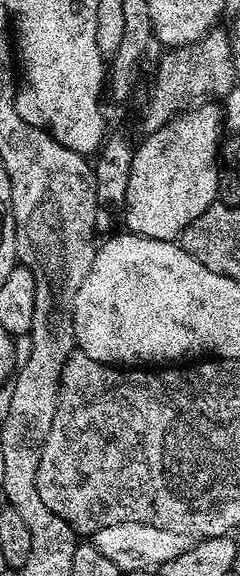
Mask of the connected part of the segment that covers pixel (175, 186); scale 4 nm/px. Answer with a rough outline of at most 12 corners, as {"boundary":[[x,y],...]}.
{"boundary":[[224,112],[135,147],[124,228],[177,241],[218,199]]}

